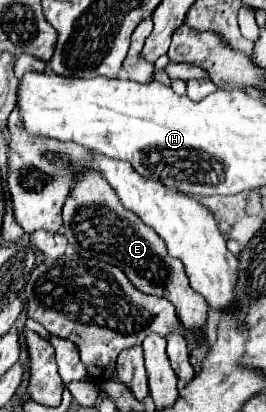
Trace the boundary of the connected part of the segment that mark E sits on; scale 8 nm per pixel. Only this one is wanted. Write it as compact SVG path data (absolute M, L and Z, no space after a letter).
M85 171L85 175L77 179L77 185L65 201L63 221L65 237L75 253L87 259L99 259L121 267L139 291L169 297L169 301L173 301L173 305L177 307L177 315L181 315L181 323L185 323L185 327L205 325L209 305L205 303L203 295L191 289L183 263L175 257L169 257L165 241L133 211L121 205L117 193L101 173Z

